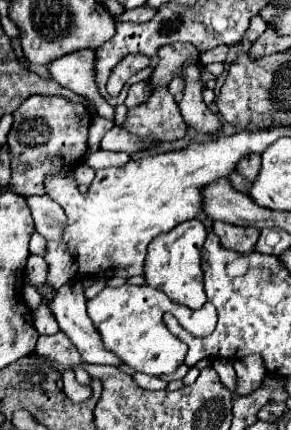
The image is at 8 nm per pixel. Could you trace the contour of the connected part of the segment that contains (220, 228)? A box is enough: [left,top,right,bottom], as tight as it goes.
[213,221,259,253]

